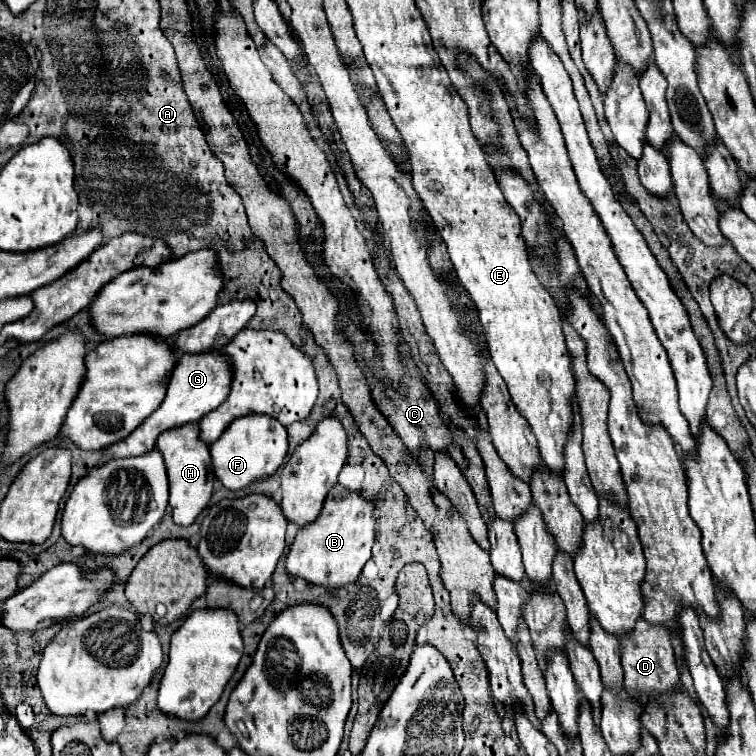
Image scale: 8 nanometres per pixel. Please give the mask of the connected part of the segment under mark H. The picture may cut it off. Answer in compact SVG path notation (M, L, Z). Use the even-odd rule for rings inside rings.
M185 424L181 428L173 428L163 432L157 438L157 450L161 452L169 476L169 506L171 516L177 526L191 526L195 518L207 508L213 492L213 476L211 476L211 456L205 444L197 440L197 424Z

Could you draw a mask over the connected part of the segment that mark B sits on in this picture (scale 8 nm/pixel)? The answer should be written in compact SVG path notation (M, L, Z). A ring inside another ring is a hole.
M335 486L325 500L325 508L317 518L317 524L309 524L305 532L297 532L285 560L287 574L303 578L311 586L321 586L327 592L355 584L363 566L371 558L371 546L375 542L373 510L373 504L361 494Z

